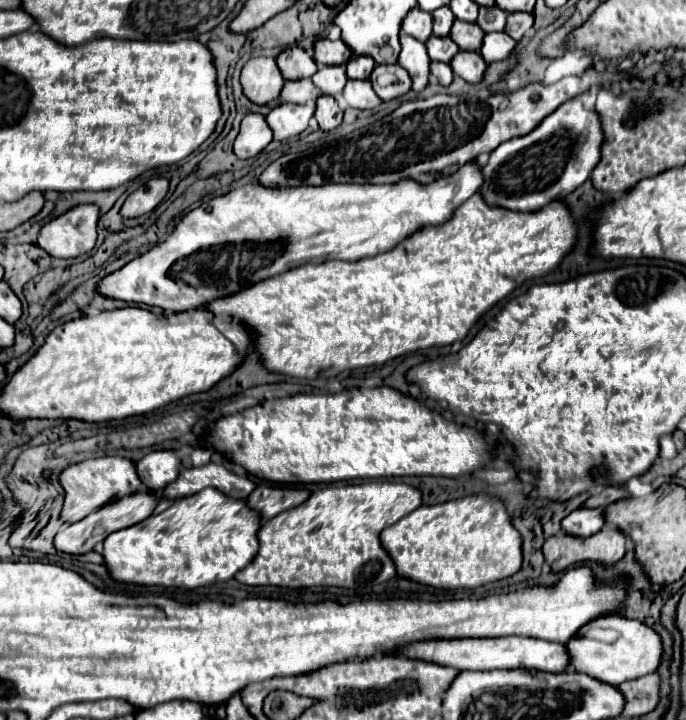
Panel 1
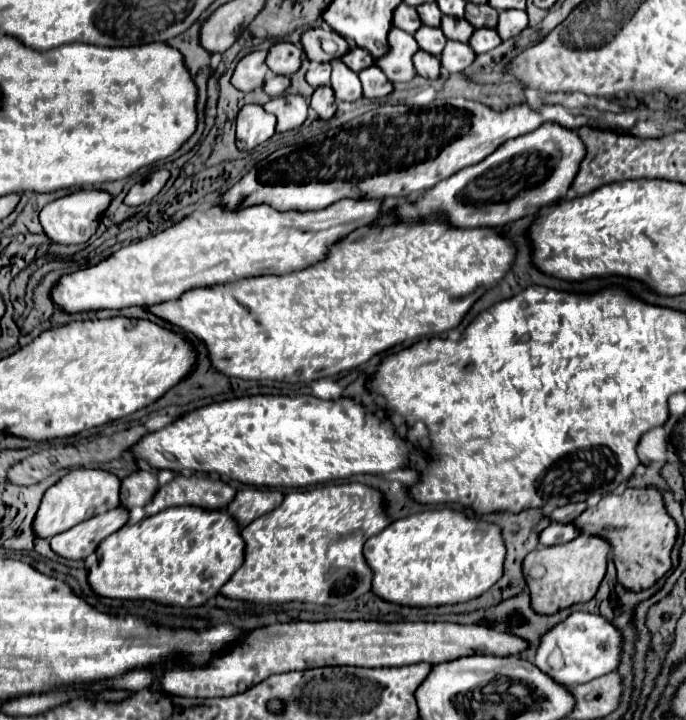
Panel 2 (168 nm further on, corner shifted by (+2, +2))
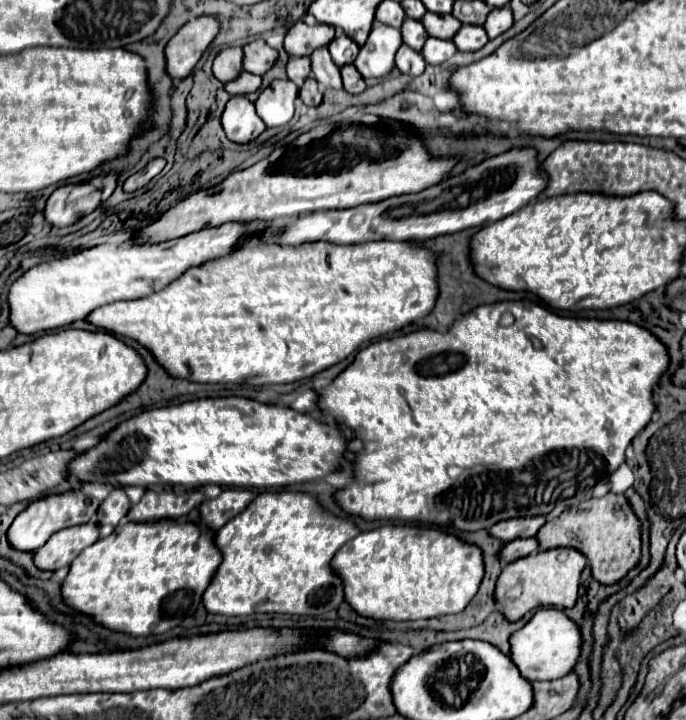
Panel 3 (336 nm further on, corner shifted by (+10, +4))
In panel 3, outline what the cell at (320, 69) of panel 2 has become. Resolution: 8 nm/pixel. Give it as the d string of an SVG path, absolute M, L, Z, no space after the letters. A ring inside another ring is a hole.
M290 57L286 63L286 75L300 87L310 75L310 57Z

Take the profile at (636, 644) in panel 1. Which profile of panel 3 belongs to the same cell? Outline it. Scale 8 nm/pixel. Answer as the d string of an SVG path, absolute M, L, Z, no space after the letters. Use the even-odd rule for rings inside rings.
M540 609L532 615L532 619L510 637L510 657L520 669L522 677L532 681L558 679L572 671L578 655L580 655L580 631L574 621L570 621L558 609Z

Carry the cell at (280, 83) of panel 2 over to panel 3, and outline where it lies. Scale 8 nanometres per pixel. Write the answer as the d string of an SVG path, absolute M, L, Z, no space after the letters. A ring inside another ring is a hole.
M242 71L236 79L224 83L224 91L228 91L230 95L248 95L248 93L254 93L260 87L260 83L262 81L258 75Z

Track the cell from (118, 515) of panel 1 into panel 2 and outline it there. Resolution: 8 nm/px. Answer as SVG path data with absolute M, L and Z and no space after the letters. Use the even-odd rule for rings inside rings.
M116 507L96 517L90 517L72 529L58 533L50 539L50 547L66 559L86 559L90 553L96 551L102 539L116 533L128 523L128 509Z

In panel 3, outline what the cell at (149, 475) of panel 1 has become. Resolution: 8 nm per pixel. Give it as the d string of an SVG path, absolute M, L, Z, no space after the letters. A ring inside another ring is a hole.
M114 487L108 499L104 499L98 509L99 538L107 537L108 533L126 517L128 509L130 509L130 499L124 495L124 489Z

